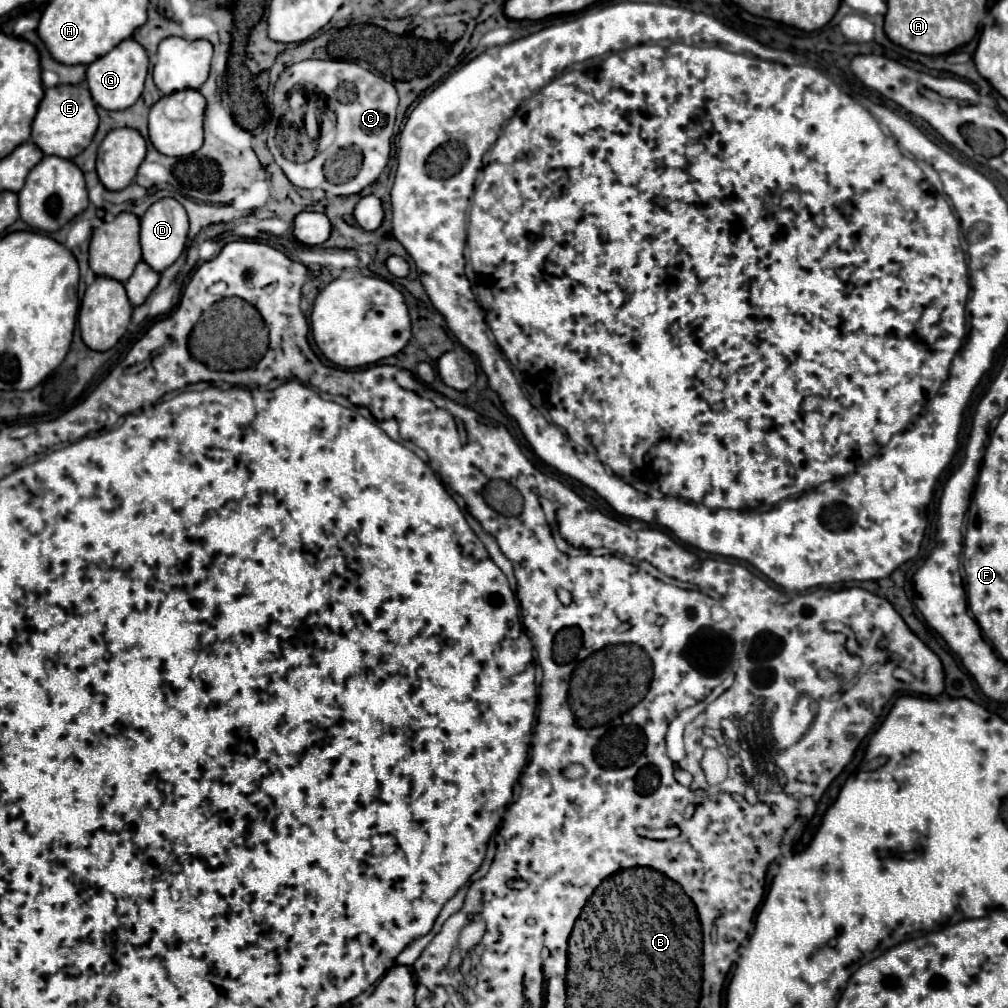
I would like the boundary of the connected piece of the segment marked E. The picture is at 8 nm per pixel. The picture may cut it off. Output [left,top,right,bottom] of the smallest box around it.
[31,83,99,159]

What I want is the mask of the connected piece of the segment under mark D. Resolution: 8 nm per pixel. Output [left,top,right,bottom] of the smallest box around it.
[141,197,189,271]

